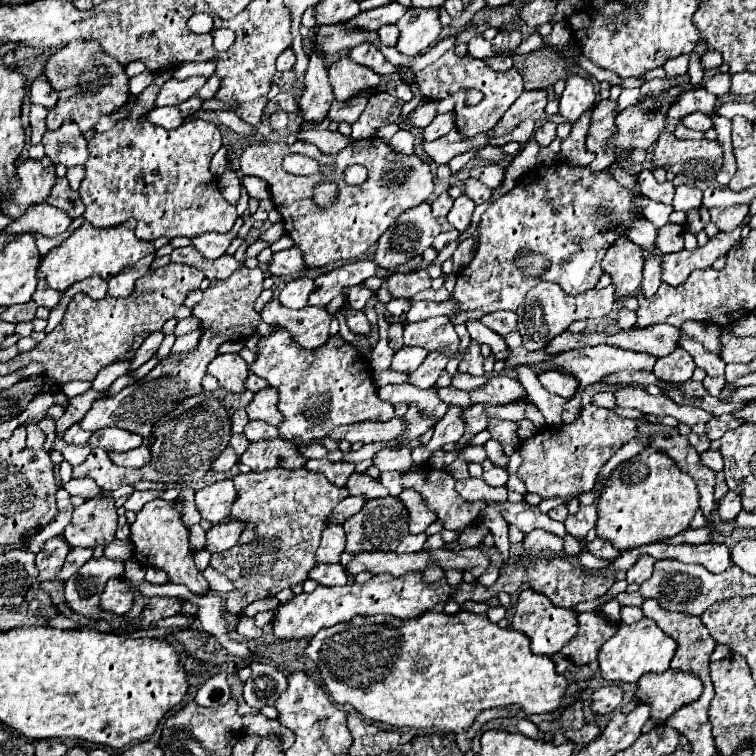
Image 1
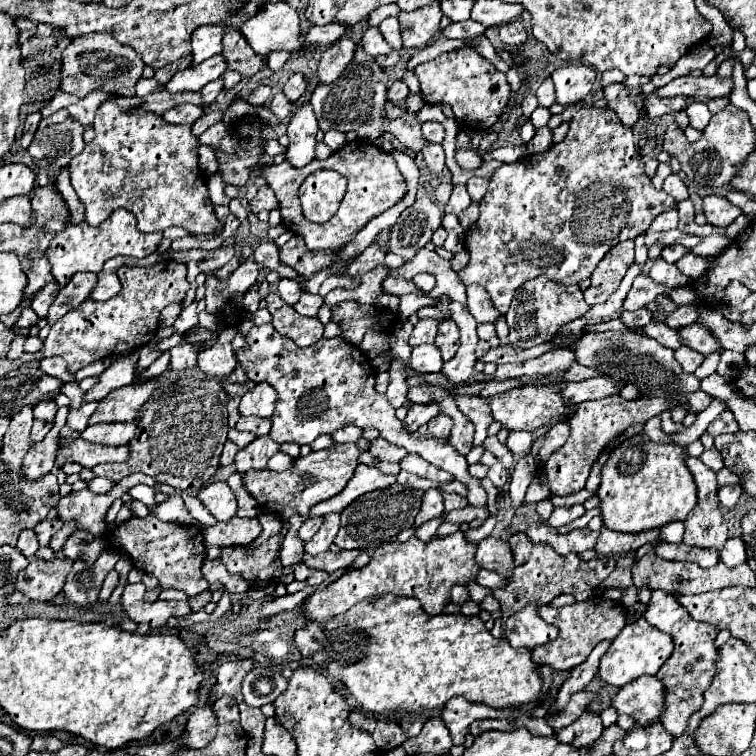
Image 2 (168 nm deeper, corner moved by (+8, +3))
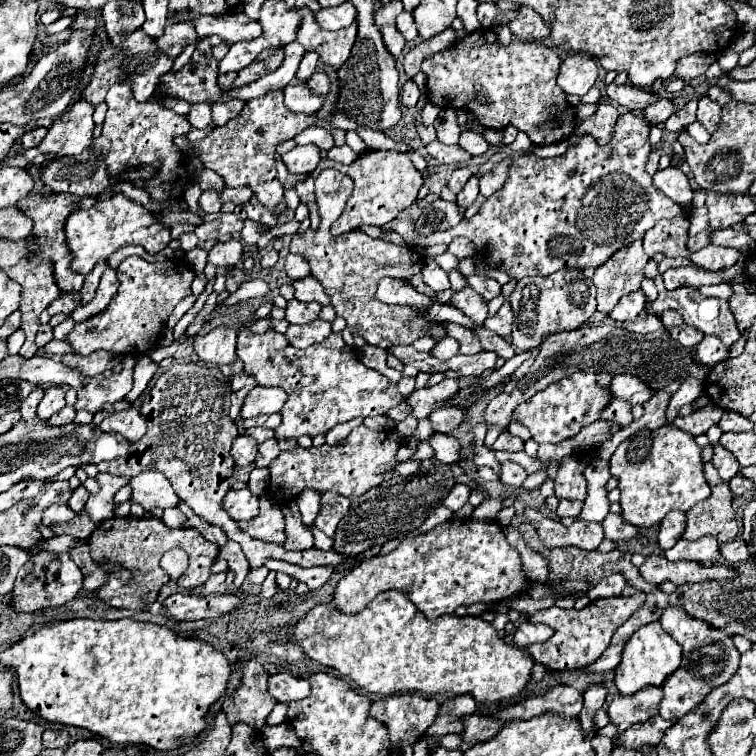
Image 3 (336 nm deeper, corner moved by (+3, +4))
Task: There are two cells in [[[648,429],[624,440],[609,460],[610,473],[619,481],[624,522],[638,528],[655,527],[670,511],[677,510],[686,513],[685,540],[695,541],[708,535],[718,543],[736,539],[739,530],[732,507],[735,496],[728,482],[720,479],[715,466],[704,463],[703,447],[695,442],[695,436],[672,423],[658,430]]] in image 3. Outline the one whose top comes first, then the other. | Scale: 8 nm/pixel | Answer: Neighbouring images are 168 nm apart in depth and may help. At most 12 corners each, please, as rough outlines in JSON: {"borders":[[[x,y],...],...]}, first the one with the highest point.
{"borders":[[[674,424],[609,460],[624,522],[661,525],[711,494],[703,447]],[[712,463],[703,468],[710,497],[688,510],[684,539],[738,534],[735,498]]]}

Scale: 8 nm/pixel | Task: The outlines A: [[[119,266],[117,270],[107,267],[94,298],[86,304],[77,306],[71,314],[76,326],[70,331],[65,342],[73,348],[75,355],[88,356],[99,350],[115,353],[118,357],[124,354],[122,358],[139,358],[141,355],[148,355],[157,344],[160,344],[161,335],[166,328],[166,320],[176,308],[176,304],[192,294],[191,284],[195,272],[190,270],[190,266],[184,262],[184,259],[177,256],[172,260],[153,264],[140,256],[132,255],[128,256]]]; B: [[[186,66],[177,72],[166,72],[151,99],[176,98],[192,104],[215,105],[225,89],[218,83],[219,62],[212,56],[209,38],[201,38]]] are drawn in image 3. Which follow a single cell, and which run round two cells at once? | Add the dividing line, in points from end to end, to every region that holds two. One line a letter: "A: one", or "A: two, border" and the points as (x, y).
A: two, border (117, 270), (116, 276), (119, 283), (111, 300), (97, 314), (76, 324)
B: one

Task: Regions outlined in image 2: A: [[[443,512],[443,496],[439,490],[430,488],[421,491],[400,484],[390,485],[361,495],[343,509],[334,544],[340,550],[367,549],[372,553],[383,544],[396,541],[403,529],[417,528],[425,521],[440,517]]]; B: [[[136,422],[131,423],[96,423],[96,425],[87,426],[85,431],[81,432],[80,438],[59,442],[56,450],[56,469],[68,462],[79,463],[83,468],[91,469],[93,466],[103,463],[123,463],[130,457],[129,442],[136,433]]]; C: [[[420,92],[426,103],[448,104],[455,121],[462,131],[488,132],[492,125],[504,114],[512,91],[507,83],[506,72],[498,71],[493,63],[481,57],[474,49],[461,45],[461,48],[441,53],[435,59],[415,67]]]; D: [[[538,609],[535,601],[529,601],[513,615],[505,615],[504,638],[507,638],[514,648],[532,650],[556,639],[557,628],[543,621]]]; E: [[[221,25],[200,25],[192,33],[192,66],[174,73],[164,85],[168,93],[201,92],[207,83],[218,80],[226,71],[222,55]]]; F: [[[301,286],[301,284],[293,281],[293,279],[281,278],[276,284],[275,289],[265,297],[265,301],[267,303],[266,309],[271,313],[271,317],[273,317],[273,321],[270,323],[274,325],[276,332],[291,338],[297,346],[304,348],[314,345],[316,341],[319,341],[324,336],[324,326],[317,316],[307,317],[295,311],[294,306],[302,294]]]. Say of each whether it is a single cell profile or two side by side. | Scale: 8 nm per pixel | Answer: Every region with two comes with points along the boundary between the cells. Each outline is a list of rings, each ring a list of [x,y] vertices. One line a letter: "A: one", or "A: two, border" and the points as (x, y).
A: two, border (423, 491), (421, 493), (418, 513), (413, 519), (412, 527)
B: two, border (80, 438), (90, 442), (114, 446), (127, 445)
C: one
D: one
E: two, border (221, 54), (217, 53), (209, 56), (192, 66)
F: two, border (274, 289), (284, 302), (293, 306)

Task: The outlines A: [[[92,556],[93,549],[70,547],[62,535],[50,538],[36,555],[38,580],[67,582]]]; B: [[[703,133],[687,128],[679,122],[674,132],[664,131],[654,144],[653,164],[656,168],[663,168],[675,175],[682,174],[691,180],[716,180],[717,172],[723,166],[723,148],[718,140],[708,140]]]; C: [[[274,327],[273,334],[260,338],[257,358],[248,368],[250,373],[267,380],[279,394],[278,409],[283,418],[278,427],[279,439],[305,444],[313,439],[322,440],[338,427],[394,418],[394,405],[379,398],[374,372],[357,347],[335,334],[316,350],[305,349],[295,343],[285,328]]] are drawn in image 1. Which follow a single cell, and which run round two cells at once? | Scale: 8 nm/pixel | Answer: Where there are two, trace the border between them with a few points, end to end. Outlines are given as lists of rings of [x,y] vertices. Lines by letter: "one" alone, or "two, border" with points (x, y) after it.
A: two, border (70, 547), (63, 565), (52, 579)
B: two, border (672, 132), (675, 136), (682, 139), (703, 137)
C: one

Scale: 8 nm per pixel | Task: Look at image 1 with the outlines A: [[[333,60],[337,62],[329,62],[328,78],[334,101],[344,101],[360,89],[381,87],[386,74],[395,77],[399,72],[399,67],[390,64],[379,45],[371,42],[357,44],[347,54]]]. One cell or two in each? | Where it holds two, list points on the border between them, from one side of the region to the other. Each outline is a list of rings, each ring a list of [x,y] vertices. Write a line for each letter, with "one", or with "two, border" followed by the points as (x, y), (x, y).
A: two, border (346, 54), (358, 63), (370, 67), (383, 77)

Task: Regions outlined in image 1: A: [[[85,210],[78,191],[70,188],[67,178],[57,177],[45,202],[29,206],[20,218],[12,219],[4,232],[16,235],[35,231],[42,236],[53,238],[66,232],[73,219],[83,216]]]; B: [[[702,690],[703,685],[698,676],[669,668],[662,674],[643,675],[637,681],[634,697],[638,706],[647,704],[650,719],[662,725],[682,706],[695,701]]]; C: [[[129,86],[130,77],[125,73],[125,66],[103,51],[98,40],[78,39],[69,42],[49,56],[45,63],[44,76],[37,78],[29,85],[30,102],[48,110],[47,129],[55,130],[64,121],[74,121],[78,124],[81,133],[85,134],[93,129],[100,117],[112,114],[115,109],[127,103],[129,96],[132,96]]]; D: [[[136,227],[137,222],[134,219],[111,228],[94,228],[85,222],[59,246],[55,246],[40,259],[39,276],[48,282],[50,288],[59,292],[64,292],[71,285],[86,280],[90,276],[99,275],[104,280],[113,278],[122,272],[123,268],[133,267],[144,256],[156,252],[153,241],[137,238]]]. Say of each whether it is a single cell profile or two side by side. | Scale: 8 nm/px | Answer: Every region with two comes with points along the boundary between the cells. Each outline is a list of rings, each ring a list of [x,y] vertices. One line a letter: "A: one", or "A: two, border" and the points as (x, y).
A: two, border (44, 202), (62, 209), (72, 219)
B: one
C: two, border (44, 76), (58, 93), (57, 102), (48, 111)
D: one

